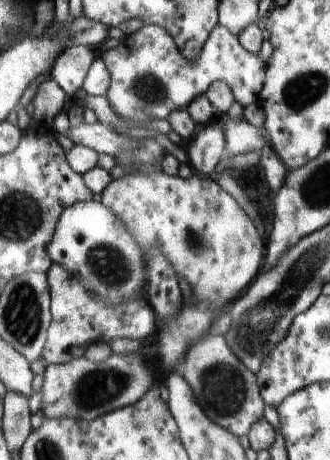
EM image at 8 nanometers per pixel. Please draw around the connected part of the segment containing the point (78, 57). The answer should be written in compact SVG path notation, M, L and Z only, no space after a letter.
M66 46L66 50L56 58L52 66L52 78L58 86L62 86L72 98L78 90L84 88L88 72L92 64L98 60L92 52L92 46Z

